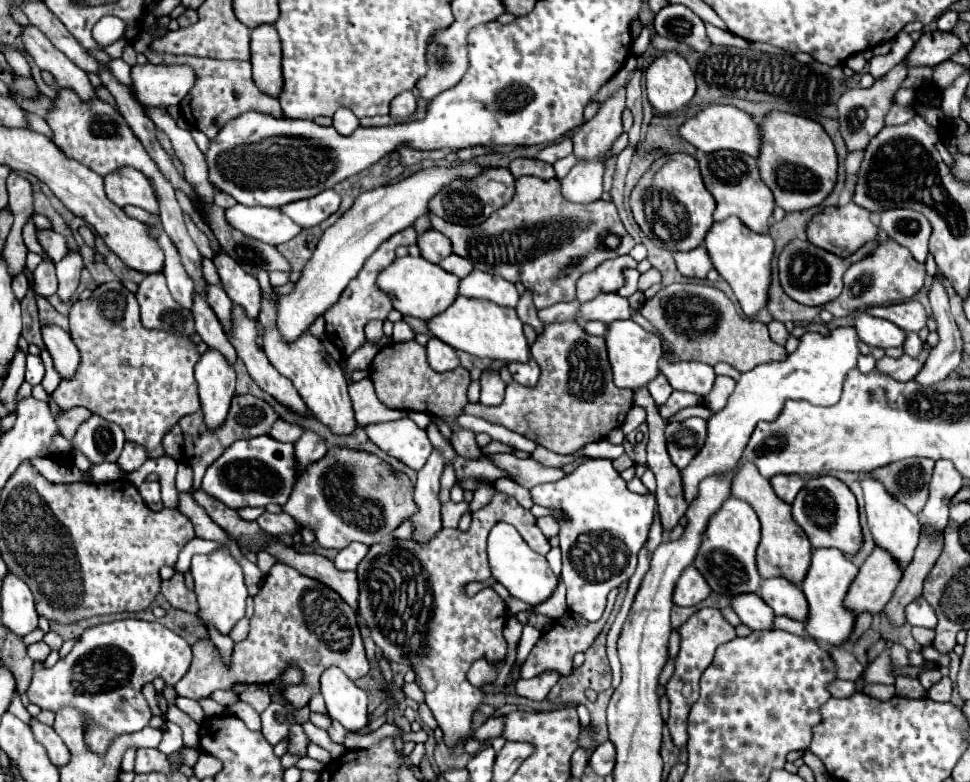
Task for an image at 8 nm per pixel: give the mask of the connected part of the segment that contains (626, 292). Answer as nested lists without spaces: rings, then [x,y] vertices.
[[[626,270],[626,284],[618,290],[620,296],[628,298],[628,296],[632,296],[638,290],[638,276],[640,276],[638,270]]]

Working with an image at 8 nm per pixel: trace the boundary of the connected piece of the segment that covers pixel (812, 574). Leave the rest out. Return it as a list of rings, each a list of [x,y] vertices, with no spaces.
[[[814,548],[812,550],[812,564],[808,568],[806,578],[802,580],[800,588],[808,600],[808,620],[806,632],[824,644],[842,646],[854,628],[854,614],[844,608],[844,596],[848,586],[856,578],[858,568],[836,548]]]

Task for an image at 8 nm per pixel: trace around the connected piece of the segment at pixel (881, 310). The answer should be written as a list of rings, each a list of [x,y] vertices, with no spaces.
[[[906,300],[898,304],[886,304],[886,306],[872,306],[872,308],[866,308],[866,312],[870,316],[884,318],[896,324],[904,332],[920,332],[928,322],[924,306],[918,300]]]

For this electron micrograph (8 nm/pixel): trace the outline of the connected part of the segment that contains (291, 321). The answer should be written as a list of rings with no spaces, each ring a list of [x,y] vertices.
[[[466,162],[456,168],[426,168],[412,174],[406,180],[360,194],[354,206],[348,212],[344,212],[344,216],[322,234],[312,258],[302,268],[300,280],[294,284],[294,290],[278,298],[276,326],[284,342],[296,342],[296,338],[300,338],[300,334],[304,334],[318,316],[322,316],[330,306],[334,306],[348,282],[358,276],[364,260],[384,240],[412,226],[412,222],[422,214],[428,214],[428,200],[434,194],[438,194],[446,184],[450,184],[456,178],[472,178],[480,172],[482,166],[474,162]]]

